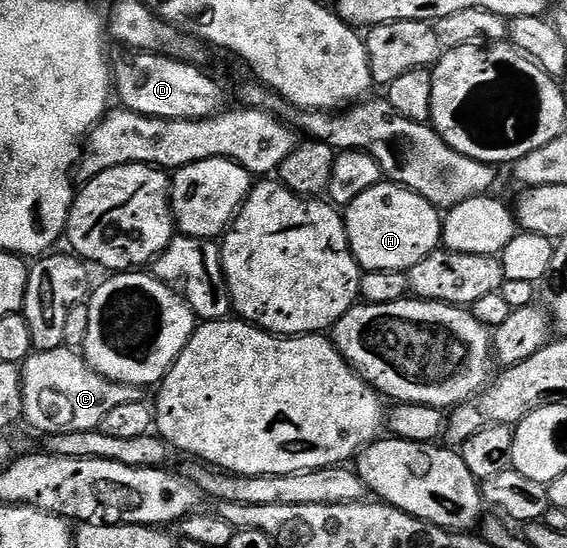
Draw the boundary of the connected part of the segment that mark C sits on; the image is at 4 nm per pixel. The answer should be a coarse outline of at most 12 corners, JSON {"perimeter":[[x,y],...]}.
{"perimeter":[[65,345],[21,364],[22,414],[43,436],[97,431],[143,388]]}

